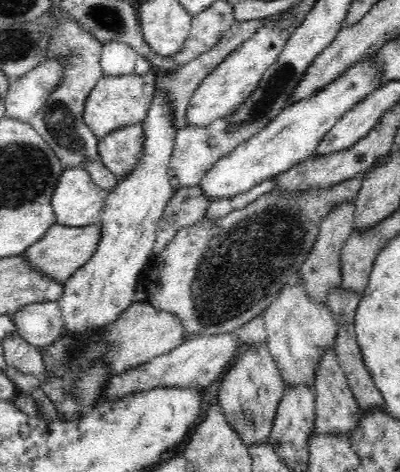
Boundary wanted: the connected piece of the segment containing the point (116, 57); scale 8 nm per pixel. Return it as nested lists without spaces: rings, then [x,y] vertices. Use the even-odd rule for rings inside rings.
[[[108,42],[101,47],[100,62],[103,74],[119,77],[134,73],[137,53],[124,42]]]

